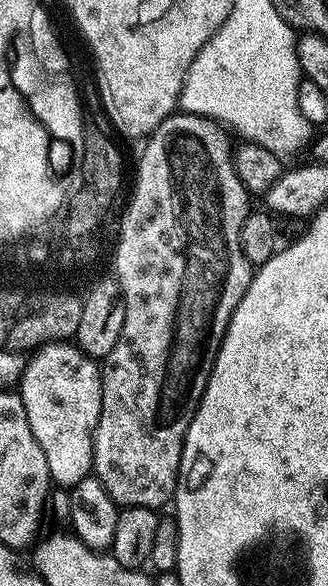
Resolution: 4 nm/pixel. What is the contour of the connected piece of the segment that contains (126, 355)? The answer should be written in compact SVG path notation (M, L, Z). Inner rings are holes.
M176 111L157 130L146 137L142 145L143 153L139 156L139 169L135 172L135 189L131 192L131 201L123 212L123 221L119 224L119 241L115 244L114 279L119 281L123 292L125 310L125 326L121 326L121 338L117 338L117 346L105 357L101 364L103 378L103 397L101 398L101 414L95 427L95 466L93 475L100 480L105 491L120 506L128 508L162 509L162 504L172 503L175 487L179 484L179 463L183 453L183 439L199 408L201 398L207 389L223 335L227 332L229 322L233 318L233 310L241 302L245 290L251 284L253 266L245 258L241 248L241 226L249 211L247 187L235 169L233 143L227 137L228 129L218 120L208 116L198 116L192 112Z

